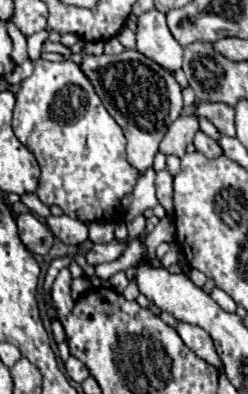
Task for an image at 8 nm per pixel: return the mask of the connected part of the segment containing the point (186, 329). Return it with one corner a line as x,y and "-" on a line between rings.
177,320
175,330
181,336
181,340
185,342
185,346
191,352
195,352
195,356
207,360
211,366
215,366
219,372
223,372
223,366
221,366
223,362
219,360
219,356
215,352
211,336
207,336
207,332
203,332
203,328
195,328
193,324
183,324
181,320

